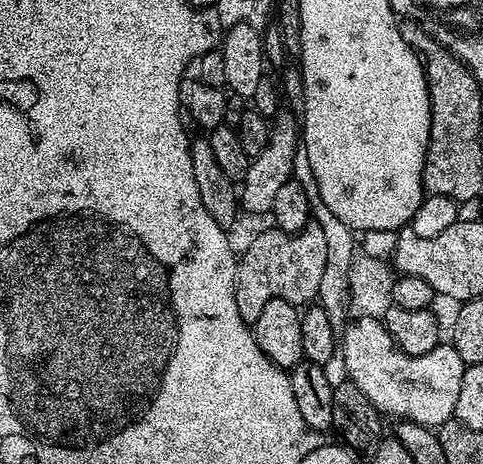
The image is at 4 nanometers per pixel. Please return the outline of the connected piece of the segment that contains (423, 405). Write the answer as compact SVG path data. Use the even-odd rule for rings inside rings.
M359 317L356 321L347 325L341 335L340 358L344 360L347 377L368 395L379 413L433 428L453 419L465 368L454 346L442 342L422 356L404 354L381 319Z

